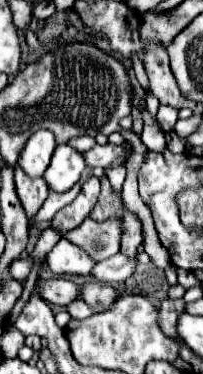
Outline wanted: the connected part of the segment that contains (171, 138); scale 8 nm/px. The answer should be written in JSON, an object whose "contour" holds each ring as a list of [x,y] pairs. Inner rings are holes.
{"contour":[[[161,127],[160,130],[164,133],[166,145],[171,152],[179,154],[186,151],[187,140],[185,138],[178,137],[174,132],[164,132]]]}

